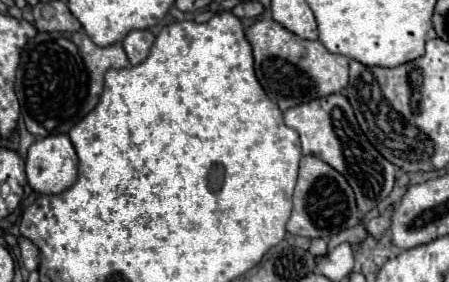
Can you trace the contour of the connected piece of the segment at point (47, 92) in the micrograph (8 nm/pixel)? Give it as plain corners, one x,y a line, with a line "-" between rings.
84,31
38,33
22,51
16,75
16,97
20,101
26,129
36,137
68,133
98,103
104,89
104,73
112,67
126,67
128,57
122,45
98,47

